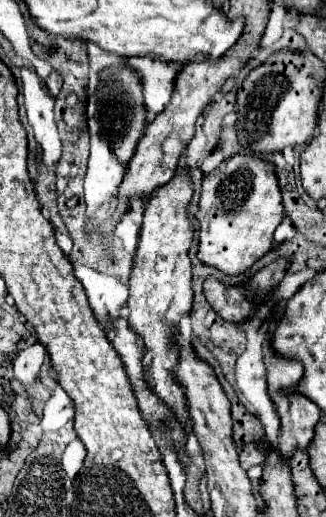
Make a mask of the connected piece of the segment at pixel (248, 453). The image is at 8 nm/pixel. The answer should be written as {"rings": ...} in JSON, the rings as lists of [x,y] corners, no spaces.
{"rings":[[[246,444],[240,448],[240,462],[242,462],[242,468],[248,470],[256,464],[262,464],[264,462],[264,454],[260,454],[260,450],[256,448],[256,444]]]}

